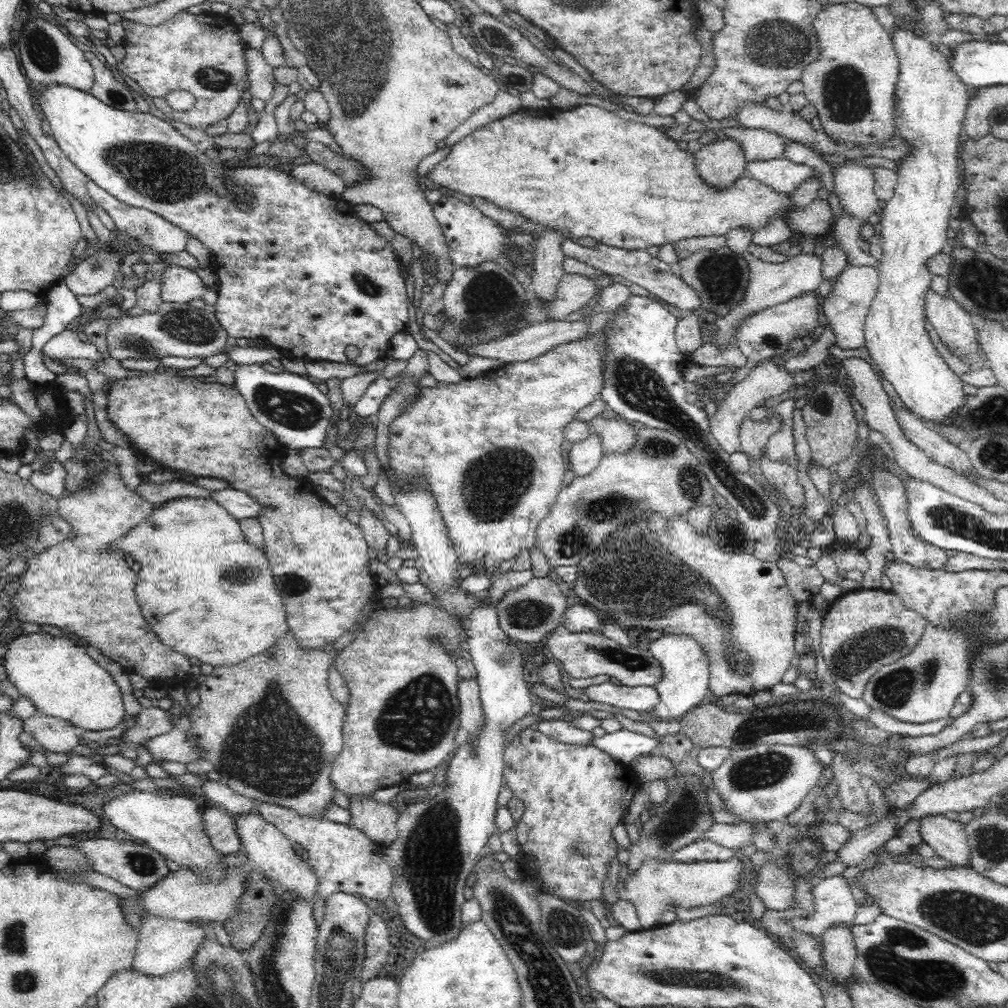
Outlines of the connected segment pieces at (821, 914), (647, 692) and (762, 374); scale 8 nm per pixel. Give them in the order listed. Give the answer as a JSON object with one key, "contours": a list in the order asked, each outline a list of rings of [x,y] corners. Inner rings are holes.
{"contours":[[[[841,874],[818,880],[812,888],[816,915],[810,920],[794,920],[795,927],[805,933],[816,933],[822,936],[830,925],[850,926],[859,908],[852,895],[850,884],[851,882]]],[[[612,682],[590,685],[584,692],[592,702],[640,713],[654,708],[660,700],[652,687],[627,687],[622,684],[614,685]]],[[[759,361],[756,366],[744,377],[744,380],[735,384],[727,396],[719,401],[716,406],[718,410],[709,417],[709,429],[716,442],[723,451],[731,455],[732,453],[742,451],[742,440],[739,438],[740,426],[743,418],[750,414],[754,407],[760,406],[763,400],[772,396],[780,395],[792,387],[801,389],[802,384],[806,384],[810,379],[815,377],[812,369],[800,374],[785,374],[780,365],[774,361]]]]}

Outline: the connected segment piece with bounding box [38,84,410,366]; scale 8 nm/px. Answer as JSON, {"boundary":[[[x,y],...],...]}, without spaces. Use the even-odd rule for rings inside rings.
{"boundary":[[[52,84],[51,87],[39,92],[39,106],[42,106],[44,116],[48,119],[50,134],[53,135],[62,153],[89,180],[104,190],[114,200],[118,200],[134,208],[144,208],[156,214],[166,223],[184,232],[188,239],[198,240],[212,254],[212,272],[218,278],[218,300],[214,306],[214,316],[232,338],[249,338],[262,340],[267,348],[276,348],[284,358],[300,358],[304,361],[327,360],[328,362],[352,361],[354,364],[366,366],[375,360],[387,358],[390,338],[396,333],[406,332],[409,322],[409,301],[406,282],[402,277],[401,263],[390,241],[379,236],[369,224],[351,213],[352,206],[340,198],[325,196],[304,187],[282,169],[270,166],[252,166],[252,168],[224,168],[222,164],[214,164],[210,153],[199,153],[196,145],[182,136],[166,121],[158,119],[151,113],[139,110],[126,112],[118,108],[110,108],[87,92]]]}

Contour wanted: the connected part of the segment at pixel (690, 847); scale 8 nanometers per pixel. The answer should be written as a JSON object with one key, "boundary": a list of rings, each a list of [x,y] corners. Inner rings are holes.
{"boundary":[[[702,836],[672,853],[670,858],[680,862],[693,863],[700,861],[724,862],[732,858],[732,856],[732,849],[724,848],[716,844],[712,839]]]}

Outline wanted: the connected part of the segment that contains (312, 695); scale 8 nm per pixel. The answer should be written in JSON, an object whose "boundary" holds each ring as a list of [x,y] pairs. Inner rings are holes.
{"boundary":[[[289,631],[280,638],[271,648],[261,652],[257,656],[248,658],[241,664],[221,665],[214,667],[214,671],[207,676],[204,683],[198,684],[200,704],[190,710],[189,730],[193,749],[200,759],[207,760],[213,765],[213,771],[220,774],[220,783],[230,787],[234,792],[256,801],[277,804],[296,812],[298,816],[320,820],[324,818],[324,812],[330,806],[336,806],[334,796],[338,789],[332,781],[333,763],[343,747],[343,722],[345,718],[345,706],[335,700],[328,688],[328,668],[333,665],[337,656],[328,656],[323,649],[301,648],[293,634]]]}

